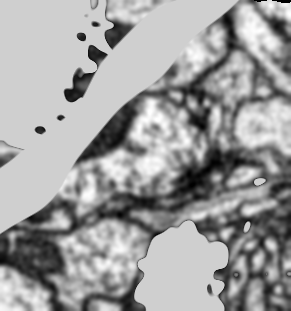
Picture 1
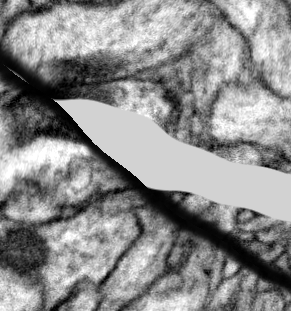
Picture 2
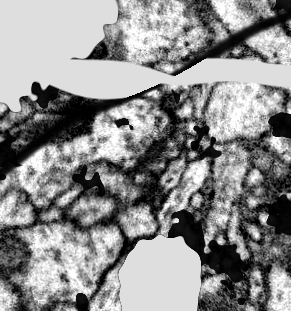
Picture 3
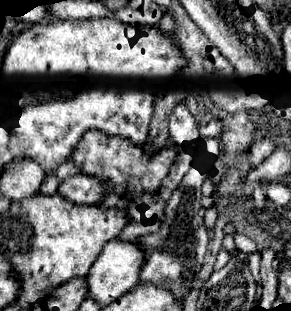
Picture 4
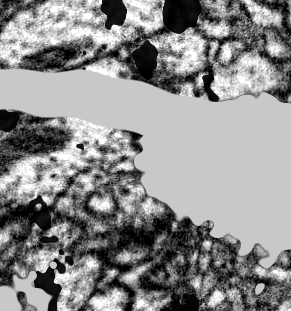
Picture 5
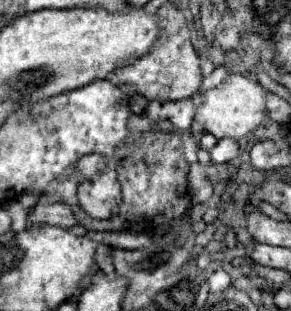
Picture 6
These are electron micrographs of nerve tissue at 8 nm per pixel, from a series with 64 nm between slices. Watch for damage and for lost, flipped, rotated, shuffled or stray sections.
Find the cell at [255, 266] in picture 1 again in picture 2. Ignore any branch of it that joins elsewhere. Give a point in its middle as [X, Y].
[233, 301]

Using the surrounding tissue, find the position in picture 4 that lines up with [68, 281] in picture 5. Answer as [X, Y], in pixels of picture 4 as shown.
[73, 237]

